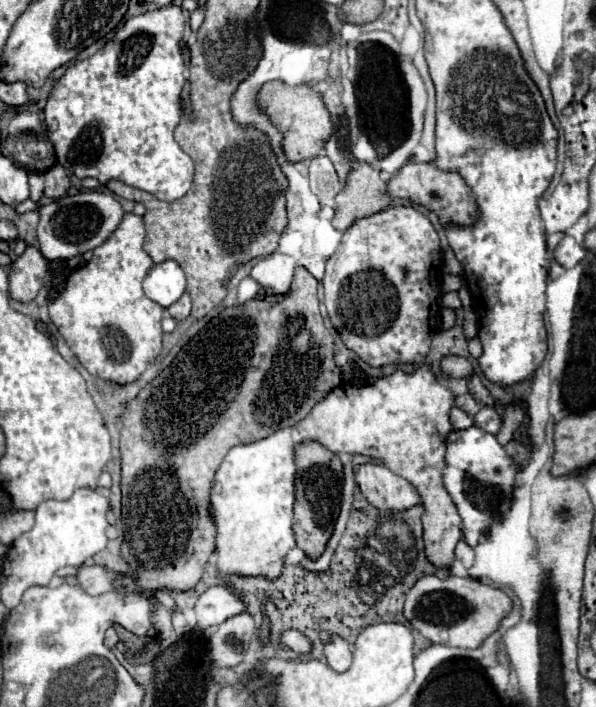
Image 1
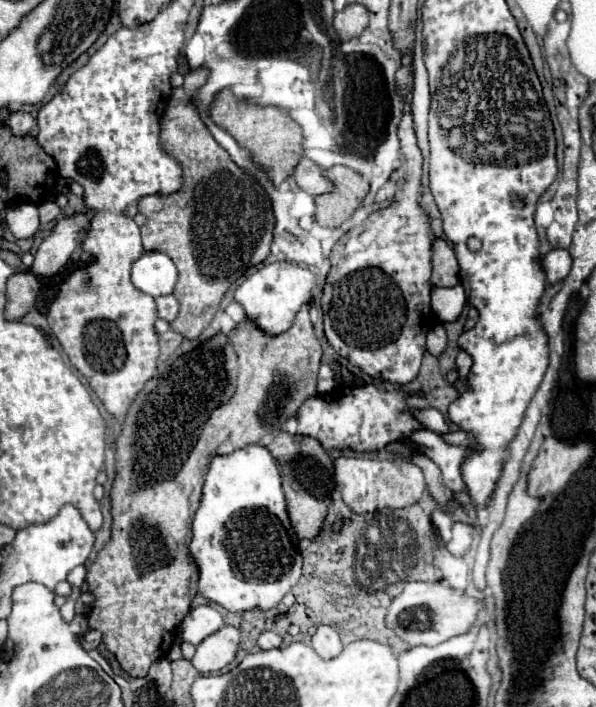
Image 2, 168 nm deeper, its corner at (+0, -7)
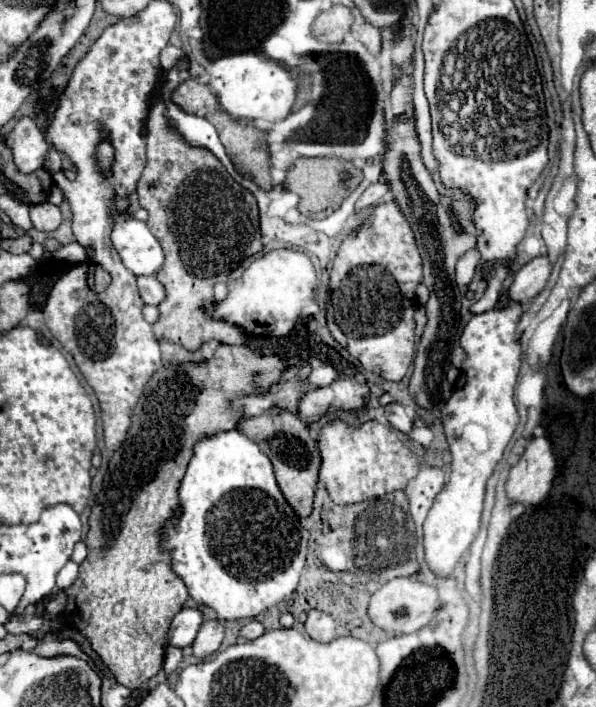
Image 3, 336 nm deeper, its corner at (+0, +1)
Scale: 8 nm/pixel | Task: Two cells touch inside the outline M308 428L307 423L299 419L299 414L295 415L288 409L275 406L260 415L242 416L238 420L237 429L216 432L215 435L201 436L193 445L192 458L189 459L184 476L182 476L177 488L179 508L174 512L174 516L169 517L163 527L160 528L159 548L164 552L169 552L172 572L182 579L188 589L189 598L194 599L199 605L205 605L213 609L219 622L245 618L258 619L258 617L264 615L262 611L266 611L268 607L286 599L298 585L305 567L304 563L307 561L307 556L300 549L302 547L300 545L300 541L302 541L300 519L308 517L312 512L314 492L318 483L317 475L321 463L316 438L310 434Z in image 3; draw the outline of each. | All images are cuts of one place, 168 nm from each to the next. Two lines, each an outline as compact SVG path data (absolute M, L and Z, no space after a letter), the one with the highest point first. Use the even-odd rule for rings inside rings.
M277 406L260 415L242 416L237 424L237 430L252 439L270 459L278 488L299 519L308 517L312 512L321 463L316 438L310 434L308 428L307 423L299 419L299 414L295 415L288 409Z
M237 429L216 432L215 435L201 436L196 441L196 444L193 445L192 458L189 459L184 476L182 476L180 485L177 488L177 499L179 508L174 512L174 516L169 517L163 527L160 528L159 548L164 552L169 552L172 572L182 579L188 589L189 598L194 599L199 605L205 605L213 609L219 622L245 618L258 619L258 617L264 615L262 611L266 611L268 607L280 603L282 599L286 599L296 589L305 567L304 563L307 561L307 556L300 549L302 547L300 545L300 541L302 541L302 537L300 537L301 522L278 488L270 459L260 451L260 448L257 447L252 439L248 439L246 435L243 435Z

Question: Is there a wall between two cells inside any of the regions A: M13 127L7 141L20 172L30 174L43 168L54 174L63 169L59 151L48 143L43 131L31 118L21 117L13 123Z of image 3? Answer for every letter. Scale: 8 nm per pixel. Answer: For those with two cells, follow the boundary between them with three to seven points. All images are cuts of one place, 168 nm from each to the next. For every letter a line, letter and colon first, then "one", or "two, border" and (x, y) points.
A: one

